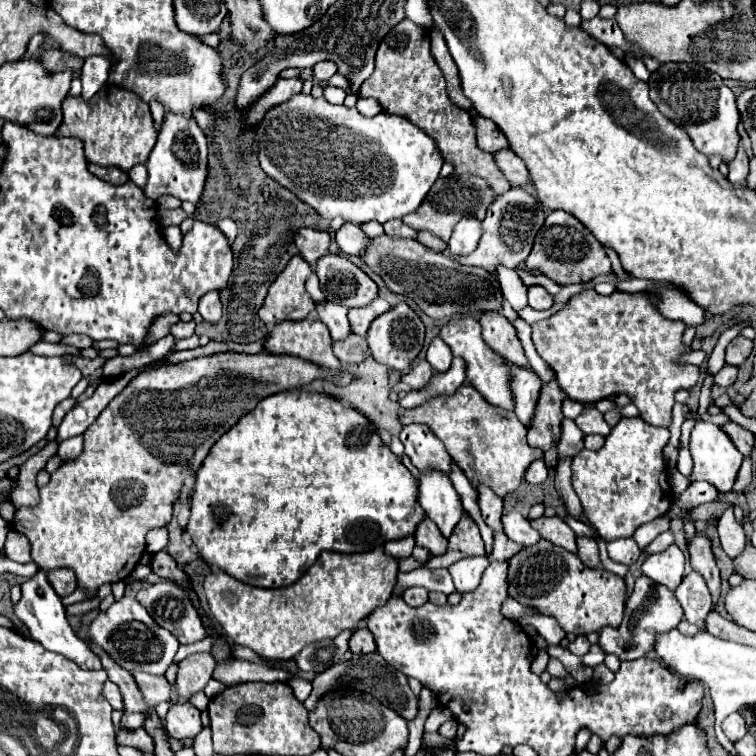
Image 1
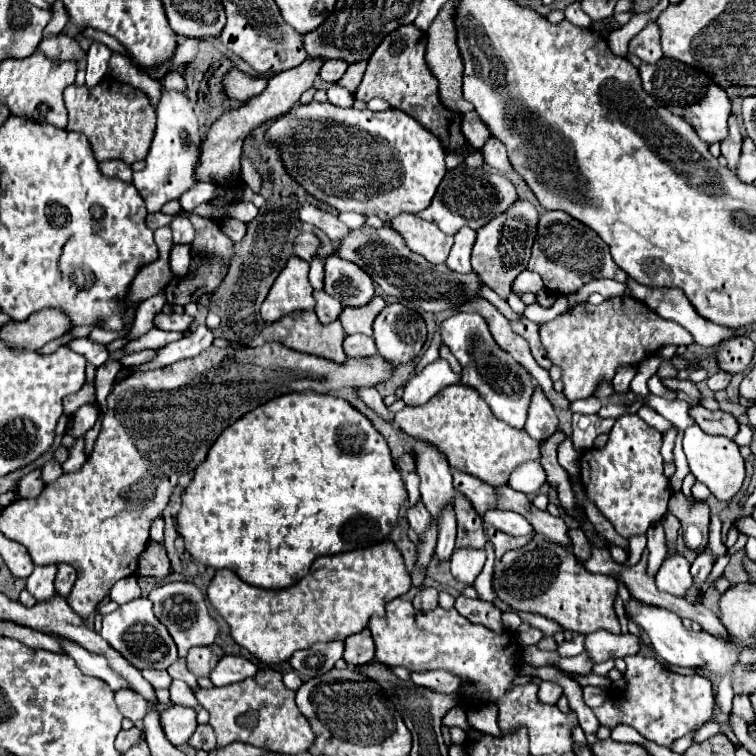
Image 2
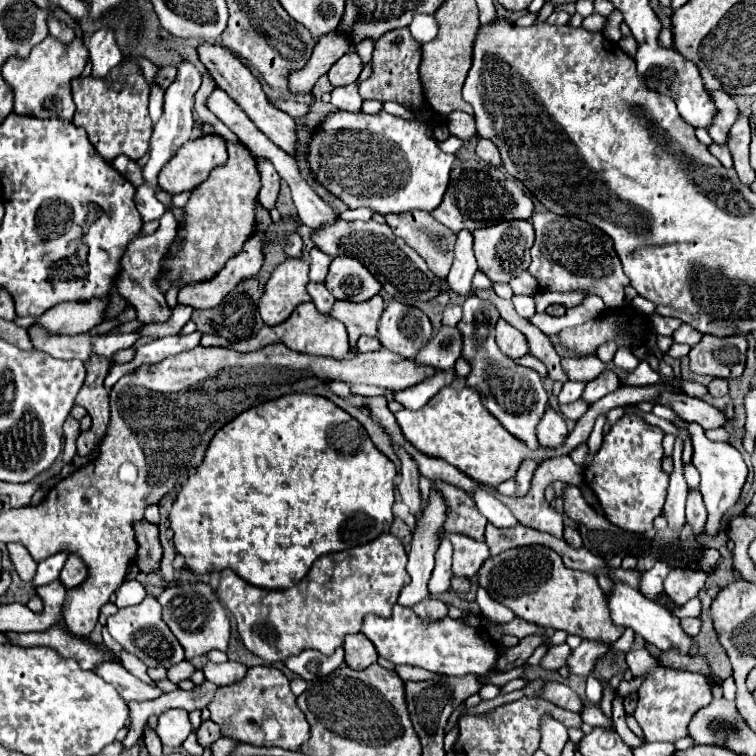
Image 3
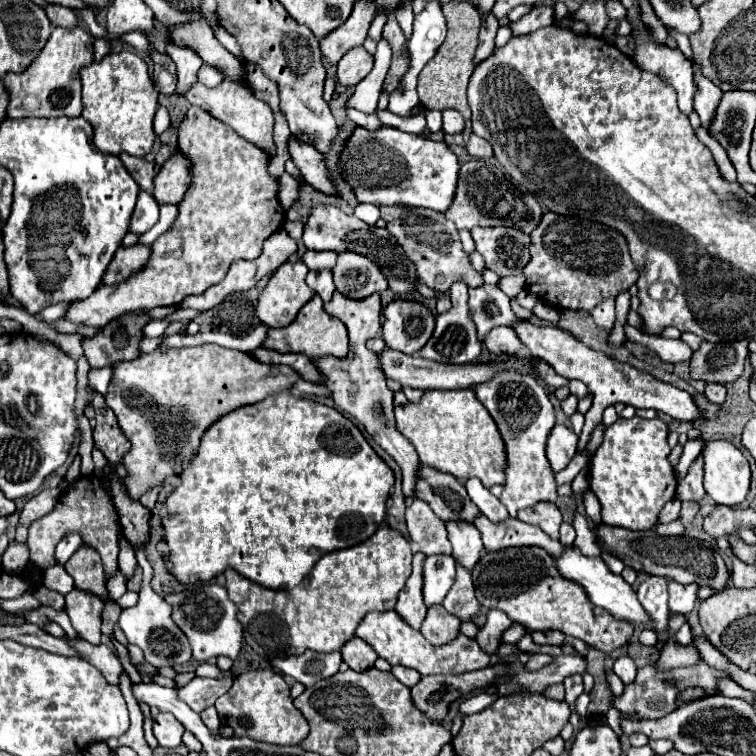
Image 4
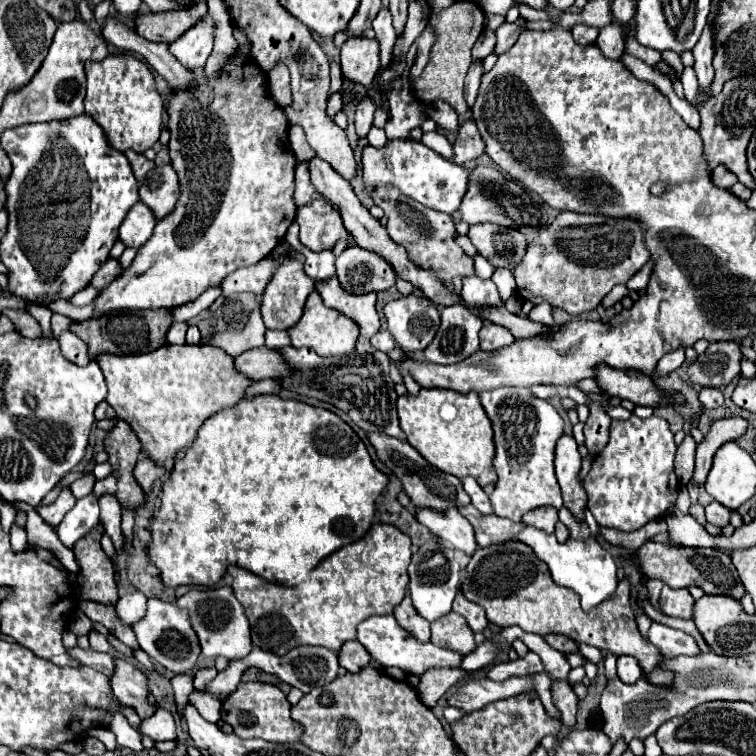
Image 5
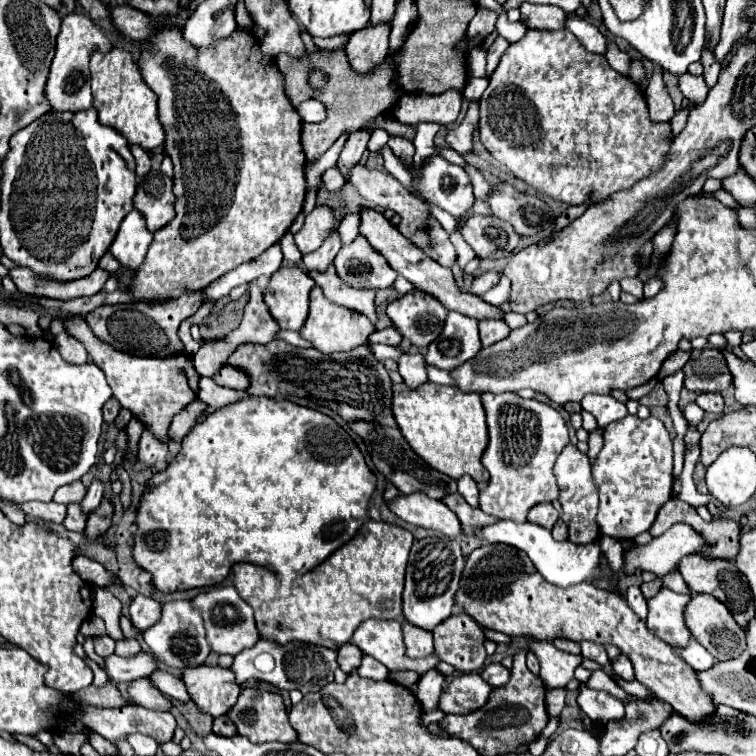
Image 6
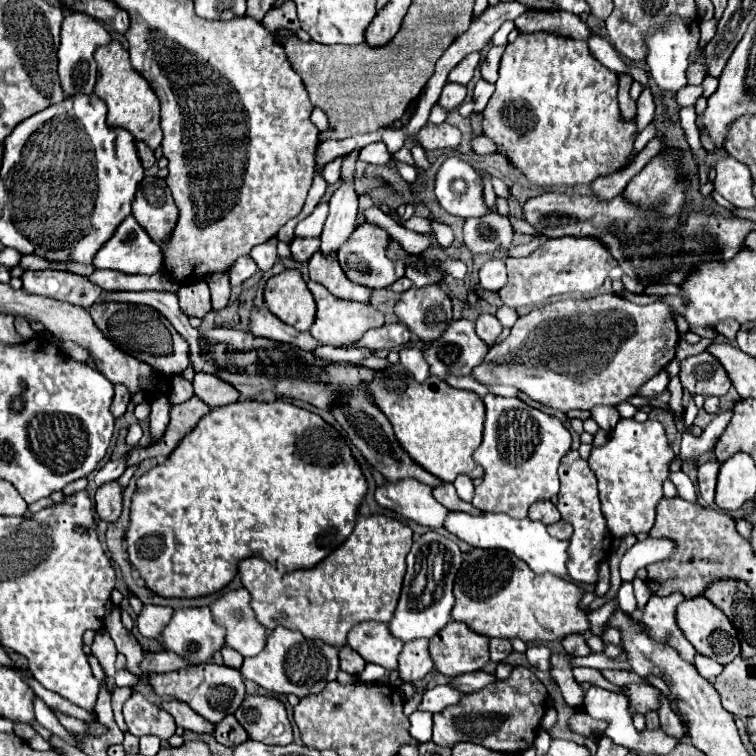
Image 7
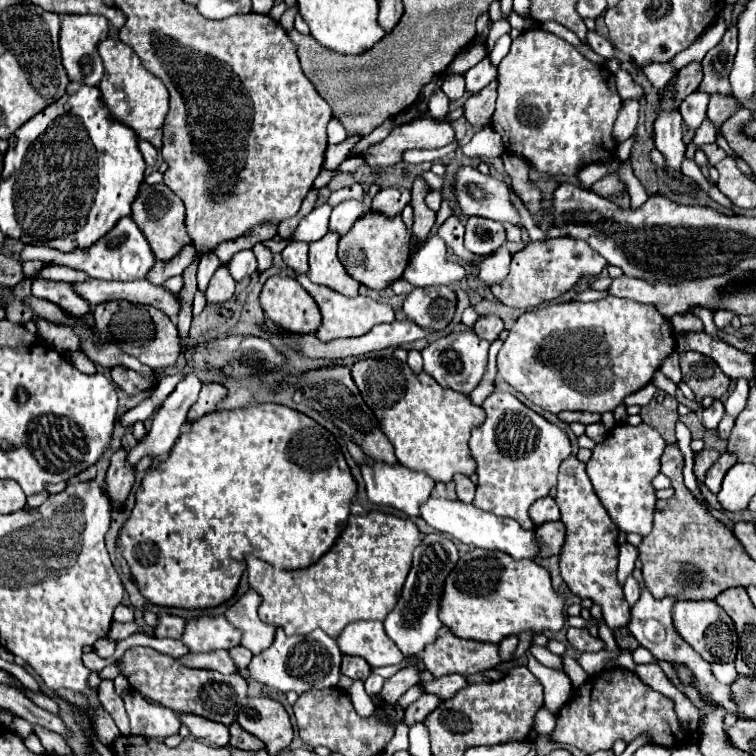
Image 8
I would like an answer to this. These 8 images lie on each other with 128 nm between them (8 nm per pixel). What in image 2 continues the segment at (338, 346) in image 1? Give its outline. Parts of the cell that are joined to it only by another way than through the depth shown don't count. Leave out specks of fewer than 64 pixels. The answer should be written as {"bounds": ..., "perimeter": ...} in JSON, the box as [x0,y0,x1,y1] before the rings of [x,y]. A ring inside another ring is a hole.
{"bounds":[344,334,378,358],"perimeter":[[[364,334],[346,336],[344,350],[346,350],[348,358],[364,358],[364,356],[376,356],[378,354],[376,344],[374,344],[374,338],[364,336]]]}

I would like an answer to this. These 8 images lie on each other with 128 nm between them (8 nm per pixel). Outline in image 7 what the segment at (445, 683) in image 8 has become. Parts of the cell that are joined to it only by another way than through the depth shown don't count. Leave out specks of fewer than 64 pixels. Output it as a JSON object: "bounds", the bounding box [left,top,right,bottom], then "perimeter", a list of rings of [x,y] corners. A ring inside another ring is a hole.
{"bounds":[450,670,496,694],"perimeter":[[[478,670],[478,672],[466,672],[450,680],[450,686],[455,688],[456,690],[468,694],[472,692],[476,692],[476,690],[480,690],[480,688],[484,688],[484,686],[488,686],[490,682],[494,682],[496,678],[494,678],[494,674],[486,674],[486,672],[482,672],[482,670]]]}

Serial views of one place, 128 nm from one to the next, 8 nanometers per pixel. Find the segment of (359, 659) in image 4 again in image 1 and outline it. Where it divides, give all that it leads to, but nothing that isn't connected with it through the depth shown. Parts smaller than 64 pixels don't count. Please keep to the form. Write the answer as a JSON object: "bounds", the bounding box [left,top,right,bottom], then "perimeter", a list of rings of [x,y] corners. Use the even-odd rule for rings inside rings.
{"bounds":[350,628,374,654],"perimeter":[[[358,628],[350,638],[350,652],[352,654],[372,654],[374,652],[374,636],[368,628]]]}

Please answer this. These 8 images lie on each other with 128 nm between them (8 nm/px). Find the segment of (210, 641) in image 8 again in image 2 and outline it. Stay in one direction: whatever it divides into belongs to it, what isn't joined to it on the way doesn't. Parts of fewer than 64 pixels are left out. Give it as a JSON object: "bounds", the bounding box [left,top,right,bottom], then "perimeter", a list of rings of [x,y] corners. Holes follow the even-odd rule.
{"bounds":[100,598,178,670],"perimeter":[[[148,598],[132,600],[124,606],[120,606],[116,612],[106,614],[102,618],[102,630],[100,636],[112,644],[128,662],[132,662],[136,668],[154,668],[154,670],[166,670],[170,664],[178,660],[178,650],[168,634],[166,626],[160,624],[160,620],[152,612],[152,602]]]}

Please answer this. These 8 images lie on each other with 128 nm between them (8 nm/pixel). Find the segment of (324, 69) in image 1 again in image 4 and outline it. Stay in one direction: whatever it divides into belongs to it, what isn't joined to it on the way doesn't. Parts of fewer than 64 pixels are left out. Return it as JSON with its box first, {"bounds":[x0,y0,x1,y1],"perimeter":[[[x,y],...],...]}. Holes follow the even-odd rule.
{"bounds":[336,46,374,88],"perimeter":[[[356,46],[356,48],[352,48],[350,52],[346,52],[346,54],[342,56],[342,60],[338,62],[338,74],[336,74],[336,78],[338,78],[338,82],[340,82],[342,86],[352,88],[352,86],[356,86],[362,78],[366,78],[366,76],[370,74],[372,64],[374,64],[372,54],[368,54],[368,52],[364,50],[364,46]]]}

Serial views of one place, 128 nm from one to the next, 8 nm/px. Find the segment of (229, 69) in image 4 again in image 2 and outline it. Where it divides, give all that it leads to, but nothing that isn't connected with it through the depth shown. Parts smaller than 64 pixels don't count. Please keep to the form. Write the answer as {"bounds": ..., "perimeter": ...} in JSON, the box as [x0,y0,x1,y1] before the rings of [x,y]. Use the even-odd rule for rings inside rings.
{"bounds":[222,68,270,104],"perimeter":[[[236,68],[228,70],[222,78],[222,84],[224,84],[224,92],[228,98],[232,100],[238,100],[240,104],[248,102],[252,96],[258,96],[264,92],[270,77],[262,76],[262,78],[252,78]]]}

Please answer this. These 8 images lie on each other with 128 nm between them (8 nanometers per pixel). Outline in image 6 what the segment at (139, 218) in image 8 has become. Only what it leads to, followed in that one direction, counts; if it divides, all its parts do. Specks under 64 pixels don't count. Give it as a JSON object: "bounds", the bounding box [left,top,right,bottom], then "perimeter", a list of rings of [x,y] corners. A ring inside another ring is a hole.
{"bounds":[134,170,176,232],"perimeter":[[[150,170],[138,182],[138,190],[134,196],[134,208],[144,216],[146,228],[150,232],[164,228],[176,214],[172,180],[164,176],[160,170]]]}

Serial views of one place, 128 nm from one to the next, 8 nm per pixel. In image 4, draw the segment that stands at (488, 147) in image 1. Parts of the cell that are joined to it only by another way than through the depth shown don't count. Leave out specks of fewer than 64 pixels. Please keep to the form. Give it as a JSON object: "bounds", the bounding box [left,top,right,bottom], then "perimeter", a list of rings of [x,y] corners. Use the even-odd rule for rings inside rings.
{"bounds":[442,110,464,134],"perimeter":[[[444,110],[442,112],[442,122],[444,122],[442,130],[446,134],[460,134],[464,130],[464,118],[456,110]]]}

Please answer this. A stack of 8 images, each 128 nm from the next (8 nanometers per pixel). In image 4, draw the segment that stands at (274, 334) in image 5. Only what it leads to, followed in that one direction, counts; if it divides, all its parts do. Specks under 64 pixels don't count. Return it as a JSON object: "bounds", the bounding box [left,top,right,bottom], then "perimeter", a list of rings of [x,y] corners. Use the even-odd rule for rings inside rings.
{"bounds":[162,324,268,352],"perimeter":[[[260,324],[246,336],[234,336],[234,334],[224,334],[224,332],[198,332],[195,335],[174,334],[164,340],[162,346],[168,348],[182,348],[182,346],[200,346],[204,344],[218,344],[226,346],[232,350],[242,350],[242,352],[252,352],[261,347],[268,332],[268,327]]]}

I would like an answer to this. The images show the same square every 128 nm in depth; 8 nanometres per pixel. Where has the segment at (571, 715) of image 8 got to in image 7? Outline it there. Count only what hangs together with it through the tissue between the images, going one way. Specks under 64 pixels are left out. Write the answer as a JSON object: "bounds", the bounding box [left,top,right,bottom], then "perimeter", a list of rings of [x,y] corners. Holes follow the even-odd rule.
{"bounds":[568,682,660,740],"perimeter":[[[646,682],[626,686],[624,696],[630,702],[630,714],[632,716],[634,716],[634,712],[648,714],[648,712],[658,712],[658,708],[660,708],[660,692]],[[576,712],[570,722],[568,722],[568,728],[584,738],[592,738],[592,740],[600,740],[604,736],[604,730],[606,730],[608,722],[606,720],[596,720],[592,716],[588,716],[586,712]]]}

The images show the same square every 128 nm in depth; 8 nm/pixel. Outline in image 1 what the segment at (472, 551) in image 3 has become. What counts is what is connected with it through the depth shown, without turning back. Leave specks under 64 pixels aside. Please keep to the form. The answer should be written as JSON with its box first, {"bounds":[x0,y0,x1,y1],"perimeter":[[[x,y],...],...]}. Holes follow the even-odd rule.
{"bounds":[448,556,488,594],"perimeter":[[[472,556],[472,558],[462,558],[458,562],[454,562],[452,566],[448,566],[448,572],[454,578],[456,590],[460,594],[464,592],[472,592],[472,588],[476,588],[480,584],[482,572],[488,568],[488,558],[486,556]]]}

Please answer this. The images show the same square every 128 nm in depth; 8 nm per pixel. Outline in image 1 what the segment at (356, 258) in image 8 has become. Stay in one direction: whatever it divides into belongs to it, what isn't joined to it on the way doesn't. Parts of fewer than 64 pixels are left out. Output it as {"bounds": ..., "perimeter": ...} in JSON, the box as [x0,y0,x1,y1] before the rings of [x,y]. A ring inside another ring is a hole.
{"bounds":[316,256,378,308],"perimeter":[[[322,256],[316,264],[316,274],[326,298],[346,308],[366,306],[378,296],[378,286],[370,276],[344,256]]]}

